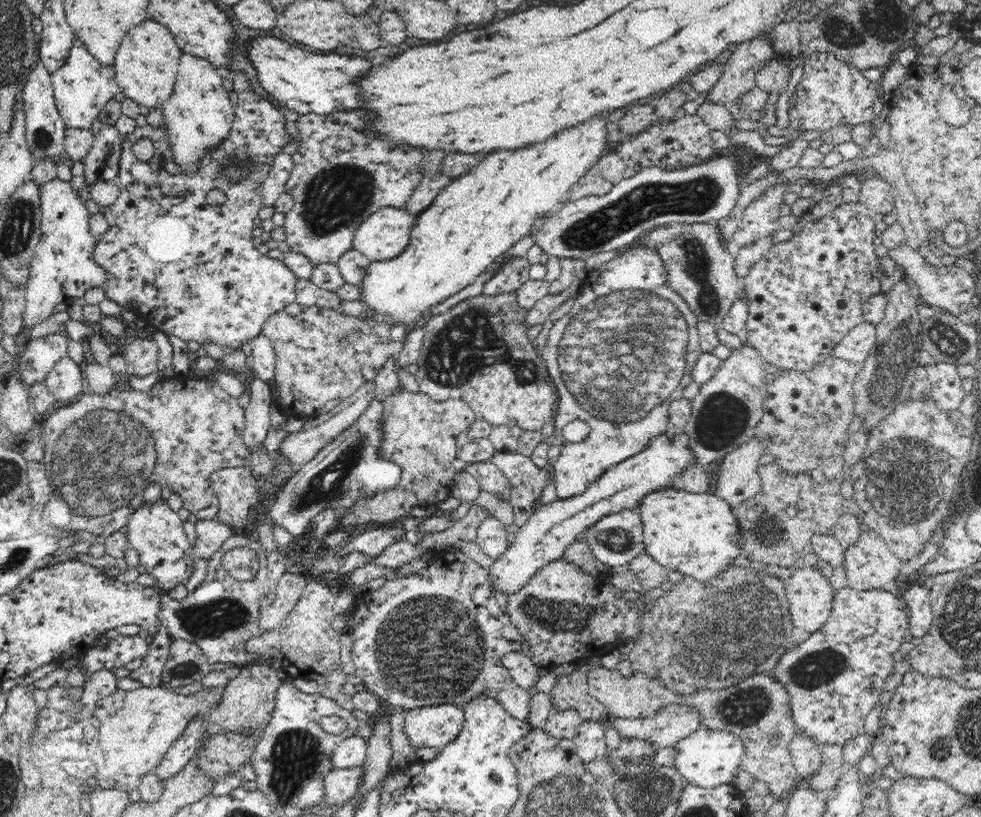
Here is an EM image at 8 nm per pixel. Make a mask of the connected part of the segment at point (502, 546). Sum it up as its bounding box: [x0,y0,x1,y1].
[474,516,508,561]

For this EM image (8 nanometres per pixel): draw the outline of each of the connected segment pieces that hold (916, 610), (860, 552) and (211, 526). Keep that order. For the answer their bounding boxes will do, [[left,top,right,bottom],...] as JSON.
[[900,585,933,637],[844,530,903,591],[193,518,234,559]]

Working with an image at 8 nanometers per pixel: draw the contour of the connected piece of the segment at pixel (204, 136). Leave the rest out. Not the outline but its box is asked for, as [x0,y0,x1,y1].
[160,53,235,175]

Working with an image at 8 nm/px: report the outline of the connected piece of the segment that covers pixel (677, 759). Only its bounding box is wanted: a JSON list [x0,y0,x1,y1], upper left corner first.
[673,727,745,789]

